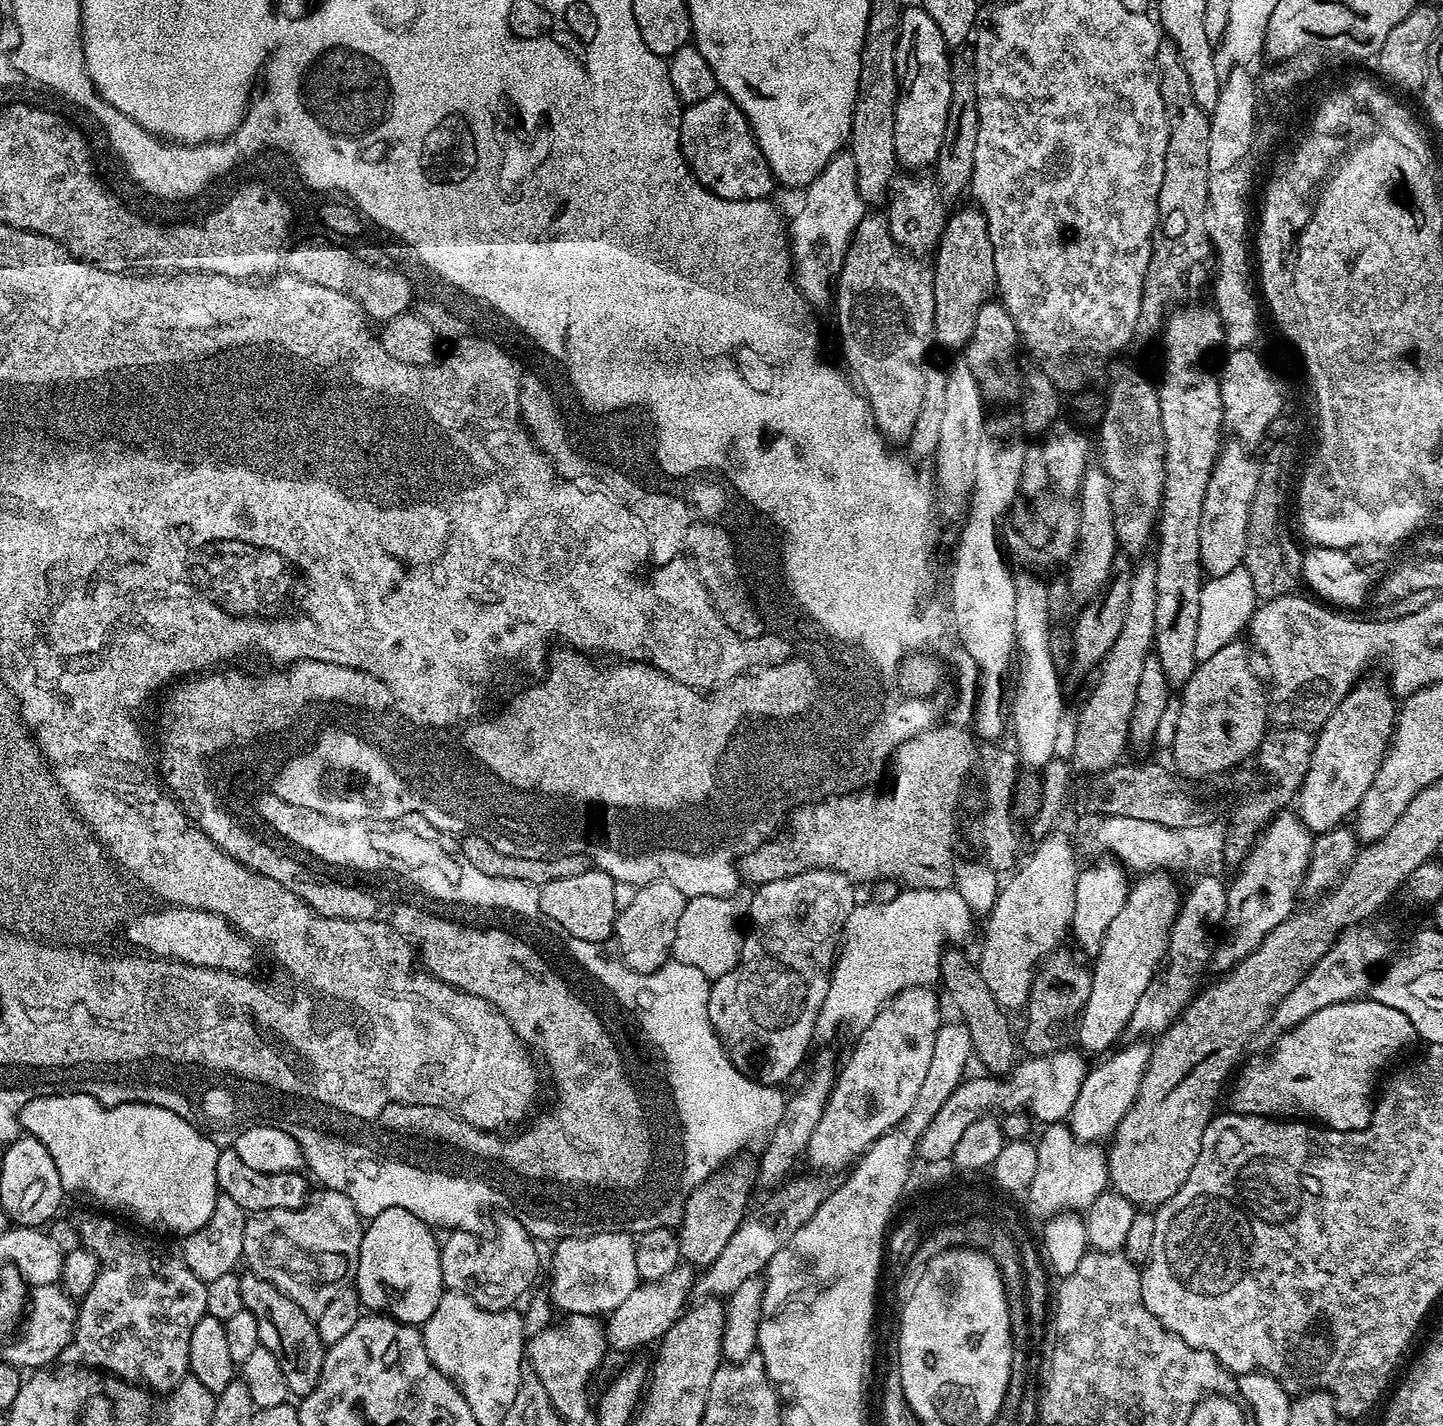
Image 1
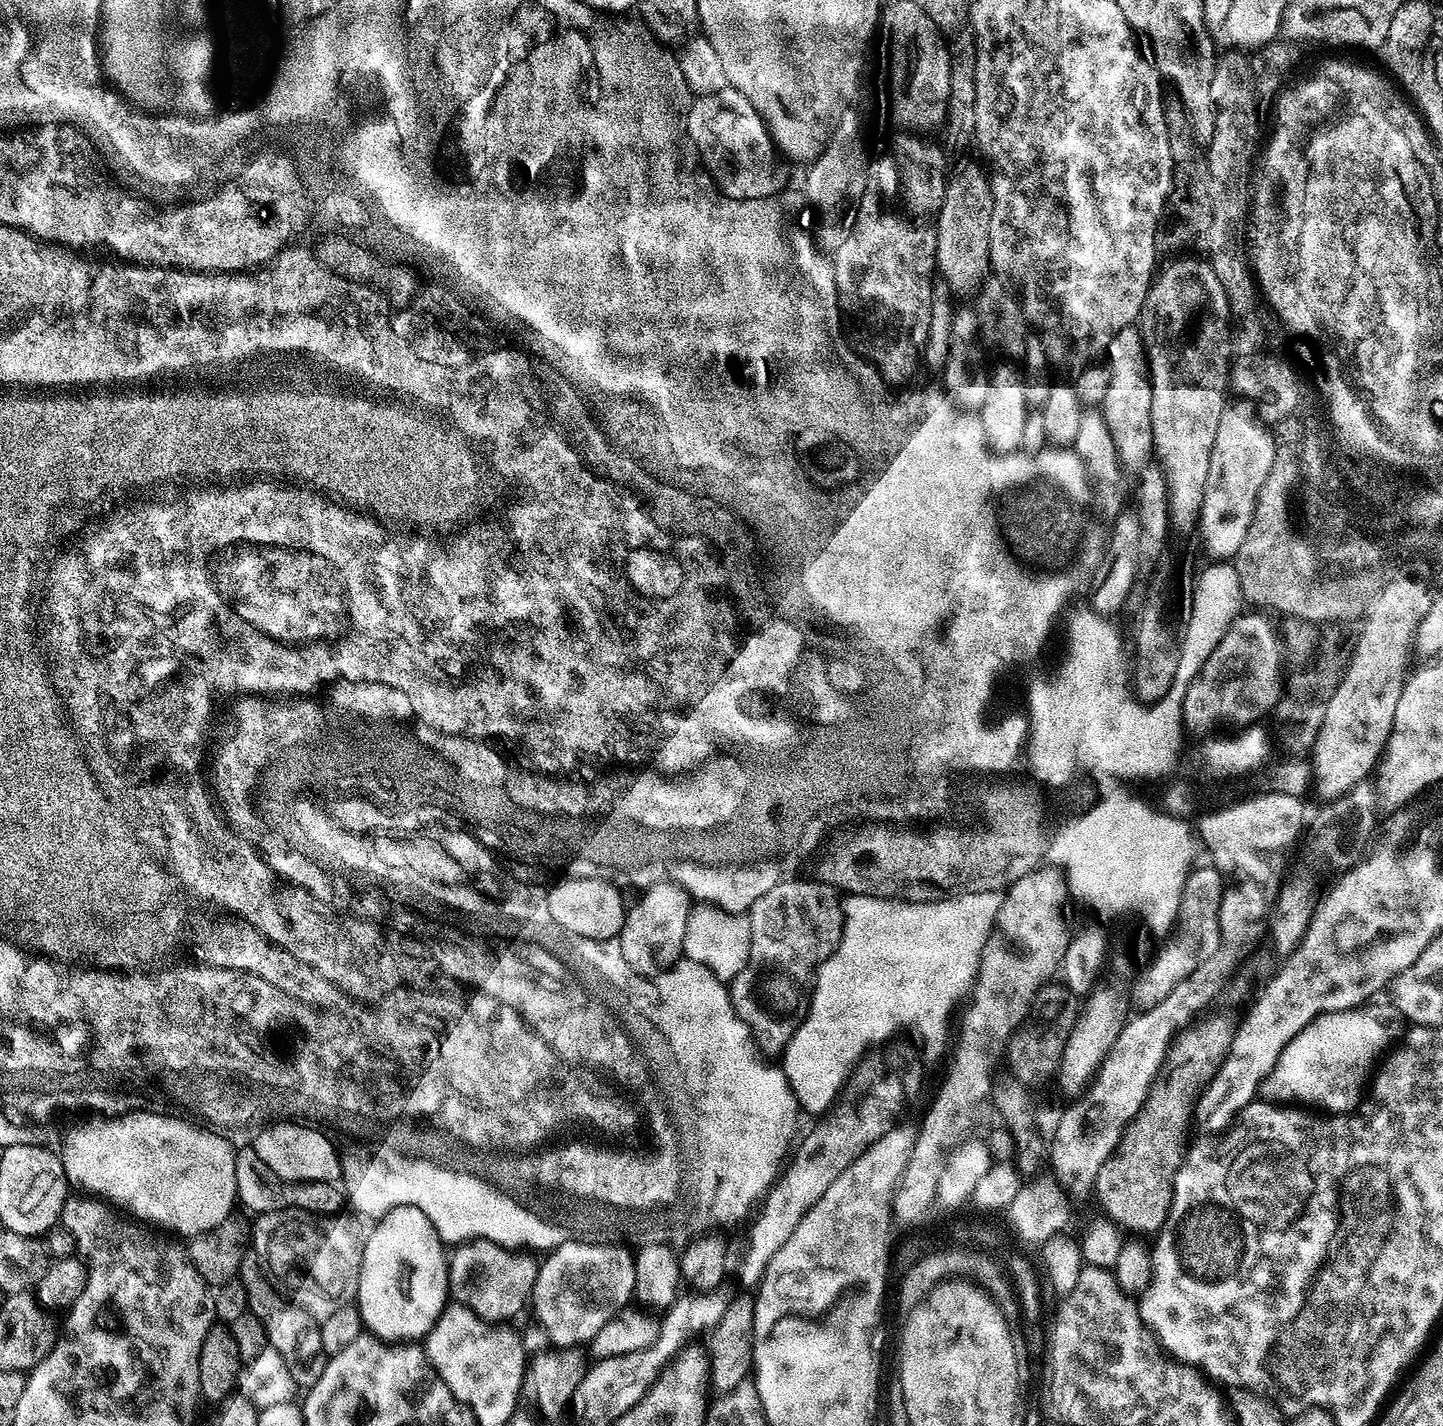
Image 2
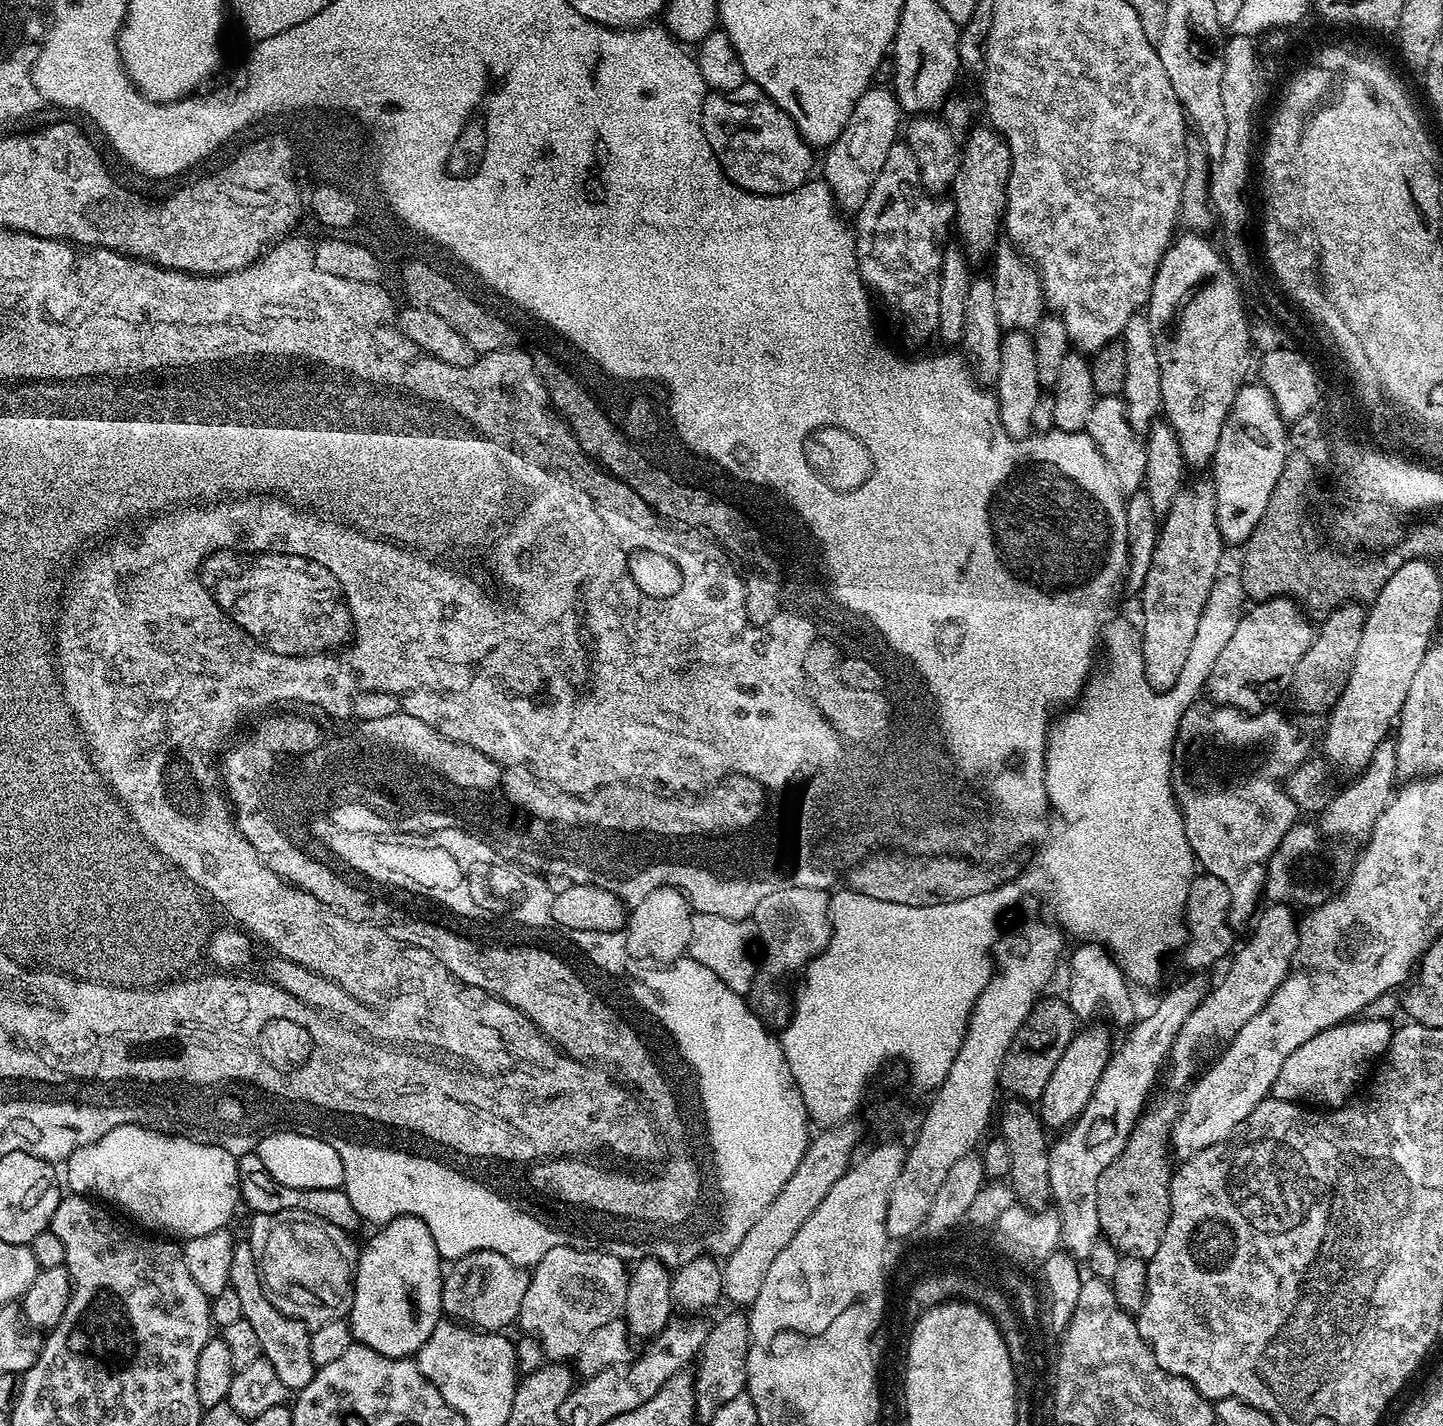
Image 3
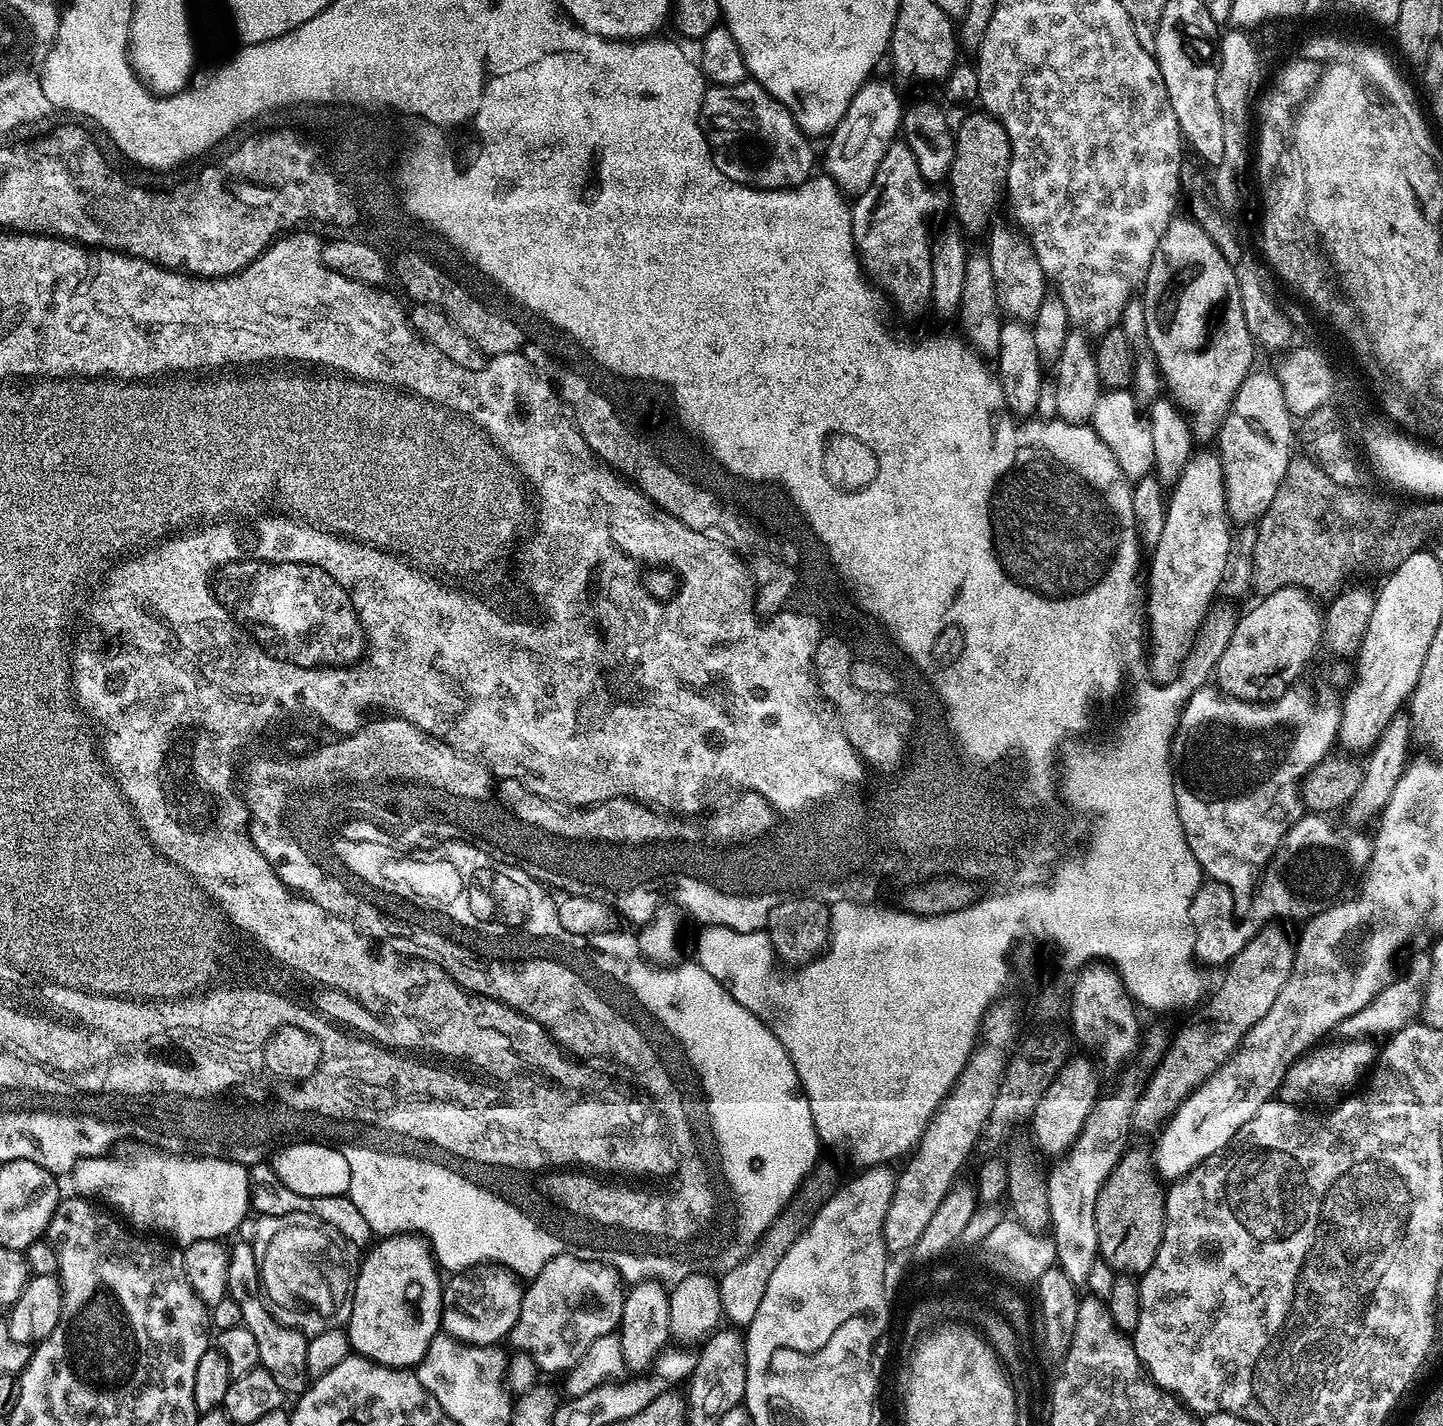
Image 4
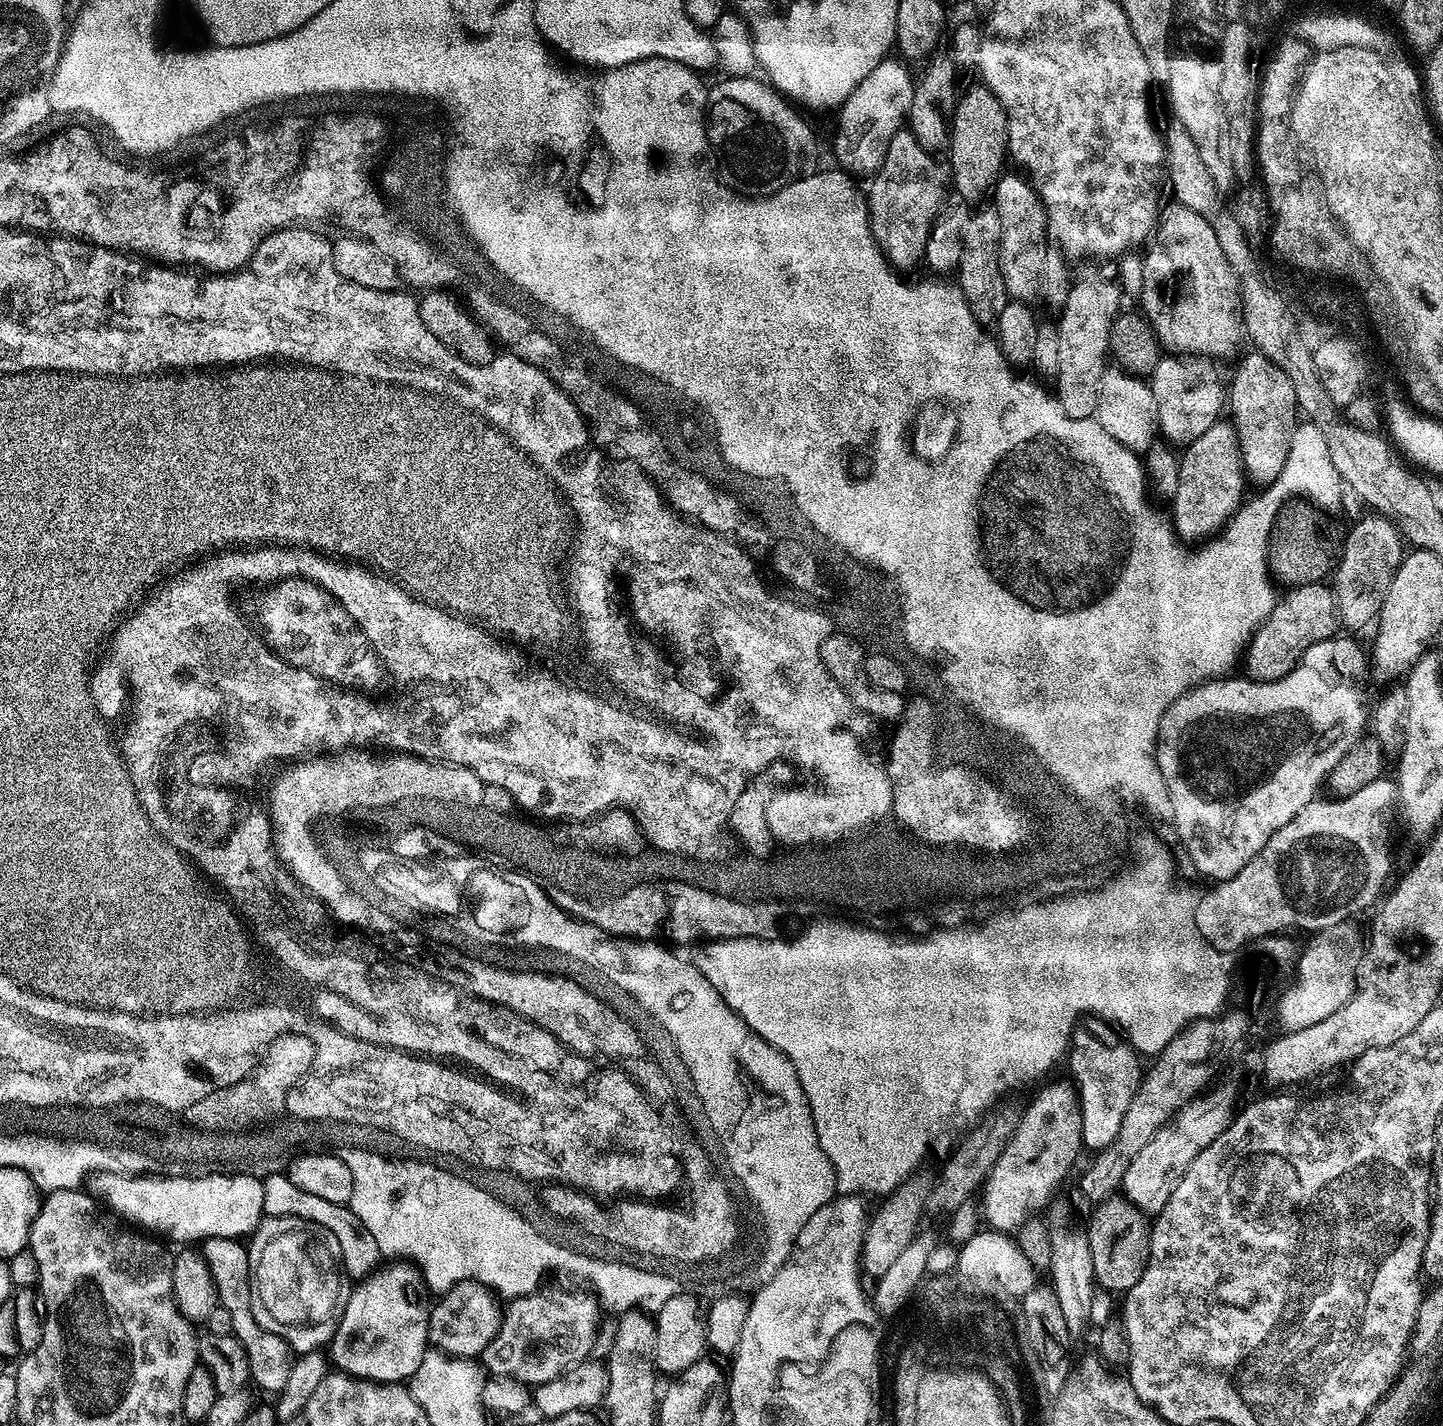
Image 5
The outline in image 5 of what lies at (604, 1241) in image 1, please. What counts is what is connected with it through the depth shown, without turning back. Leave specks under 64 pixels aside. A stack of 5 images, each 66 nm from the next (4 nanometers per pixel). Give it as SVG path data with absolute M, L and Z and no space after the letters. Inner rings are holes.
M541 1286L535 1292L515 1297L509 1303L512 1305L503 1309L498 1334L482 1353L483 1367L493 1376L512 1376L524 1385L535 1386L549 1384L576 1364L589 1359L593 1355L592 1347L596 1344L596 1327L600 1324L600 1308L602 1309L601 1301L589 1292L571 1292L568 1288Z

